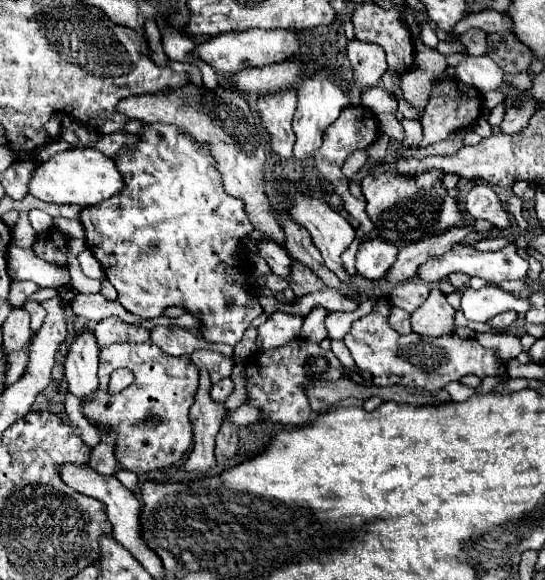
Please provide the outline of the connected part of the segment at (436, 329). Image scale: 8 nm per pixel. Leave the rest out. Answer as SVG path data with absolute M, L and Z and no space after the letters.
M433 287L427 301L411 315L413 331L427 337L441 337L453 333L455 327L455 309L447 303L445 295Z

